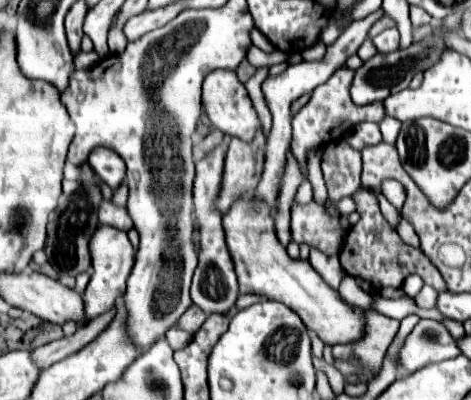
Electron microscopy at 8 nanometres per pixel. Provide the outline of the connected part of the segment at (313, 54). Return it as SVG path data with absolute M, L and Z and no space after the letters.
M316 41L312 47L308 47L308 49L302 51L302 59L306 59L306 61L322 59L324 57L324 51L326 51L326 45L322 41Z

